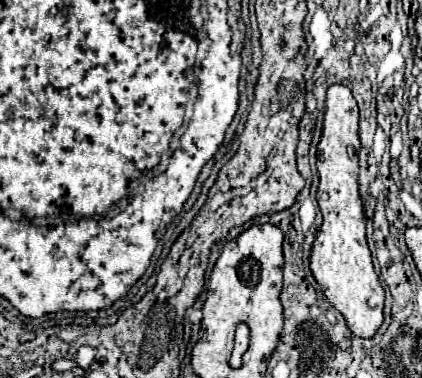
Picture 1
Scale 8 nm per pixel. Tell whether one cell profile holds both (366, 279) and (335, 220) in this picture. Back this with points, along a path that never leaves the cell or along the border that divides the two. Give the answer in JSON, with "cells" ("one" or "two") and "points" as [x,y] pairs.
{"cells":"one","points":[[354,268],[352,254]]}

